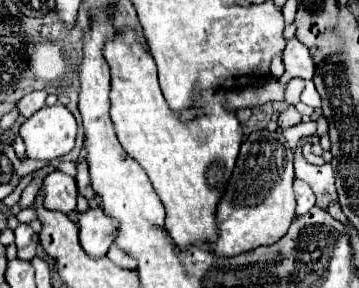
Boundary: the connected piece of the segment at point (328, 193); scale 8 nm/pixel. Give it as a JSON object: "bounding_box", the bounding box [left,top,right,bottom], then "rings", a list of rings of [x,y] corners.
{"bounding_box":[294,148,338,208],"rings":[[[300,148],[294,152],[294,170],[296,170],[296,178],[304,180],[310,184],[310,188],[314,190],[316,198],[318,198],[318,206],[320,208],[328,208],[330,202],[336,202],[338,194],[336,194],[336,186],[334,186],[334,174],[330,170],[330,164],[322,164],[322,166],[314,166],[308,164],[300,152]]]}

